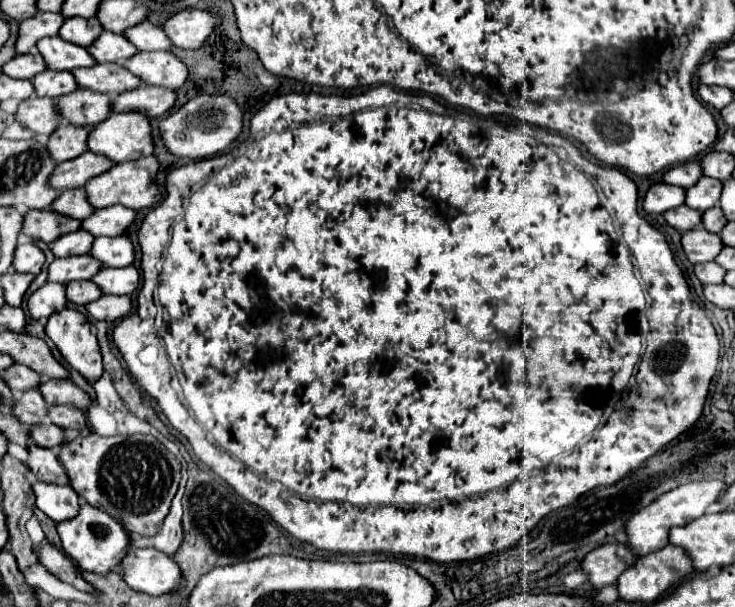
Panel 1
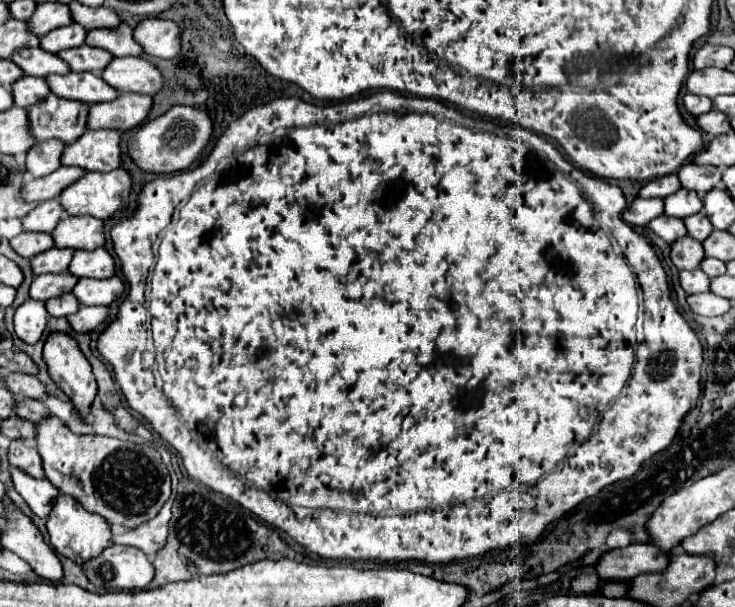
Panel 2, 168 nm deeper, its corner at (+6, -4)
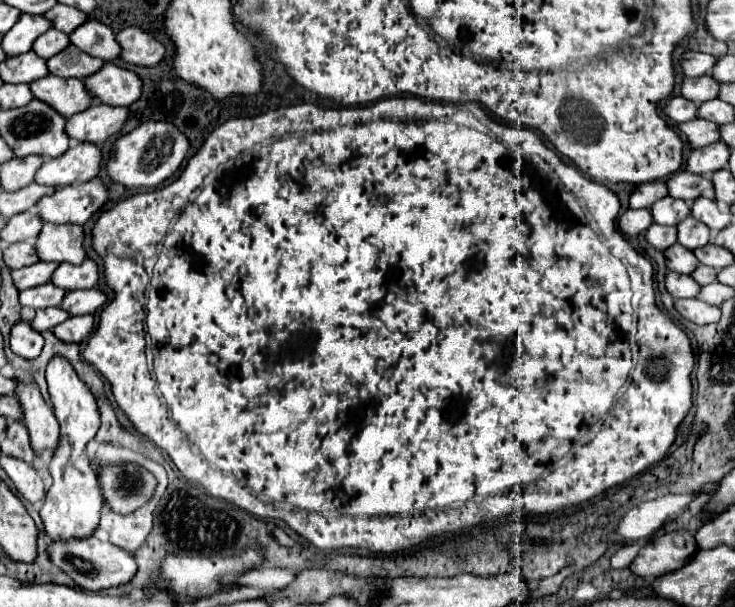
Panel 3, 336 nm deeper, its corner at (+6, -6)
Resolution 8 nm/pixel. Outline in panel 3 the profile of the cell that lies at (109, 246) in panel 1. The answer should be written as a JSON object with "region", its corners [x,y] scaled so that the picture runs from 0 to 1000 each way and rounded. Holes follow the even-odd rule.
{"region":[[[116,428],[107,438],[99,435],[80,435],[69,455],[69,465],[86,478],[105,478],[105,474],[127,474],[135,461],[132,435],[127,428]]]}

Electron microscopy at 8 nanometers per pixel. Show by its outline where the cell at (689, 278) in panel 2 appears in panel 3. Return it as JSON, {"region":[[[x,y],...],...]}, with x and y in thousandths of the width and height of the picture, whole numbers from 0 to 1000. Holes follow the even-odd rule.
{"region":[[[907,448],[905,455],[905,474],[916,491],[946,491],[951,484],[951,468],[940,461],[940,455]]]}

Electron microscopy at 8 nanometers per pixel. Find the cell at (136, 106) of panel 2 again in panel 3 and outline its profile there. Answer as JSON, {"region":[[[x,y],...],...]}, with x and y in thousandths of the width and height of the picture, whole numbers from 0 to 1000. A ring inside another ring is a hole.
{"region":[[[127,171],[116,185],[107,185],[91,198],[88,217],[94,227],[107,234],[124,234],[137,241],[151,221],[159,221],[170,204],[176,185],[165,175],[146,175],[146,171]]]}

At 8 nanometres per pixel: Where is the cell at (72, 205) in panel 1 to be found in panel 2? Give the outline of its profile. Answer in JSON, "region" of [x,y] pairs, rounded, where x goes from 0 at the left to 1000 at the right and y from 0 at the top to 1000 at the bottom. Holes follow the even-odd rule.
{"region":[[[64,329],[50,336],[45,349],[31,359],[31,379],[37,382],[72,382],[72,372],[83,366],[88,349],[83,346],[80,329]]]}

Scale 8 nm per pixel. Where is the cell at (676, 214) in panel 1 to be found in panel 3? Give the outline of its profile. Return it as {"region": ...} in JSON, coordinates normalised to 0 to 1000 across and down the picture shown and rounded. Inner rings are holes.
{"region":[[[886,369],[883,379],[878,382],[878,395],[880,395],[888,409],[894,409],[894,412],[907,412],[907,409],[916,405],[918,395],[921,395],[921,376]]]}

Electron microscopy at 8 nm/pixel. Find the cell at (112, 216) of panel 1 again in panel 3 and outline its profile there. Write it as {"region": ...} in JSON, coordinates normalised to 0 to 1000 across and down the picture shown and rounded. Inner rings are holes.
{"region":[[[59,369],[48,415],[56,432],[110,435],[116,428],[113,376],[105,369]]]}

